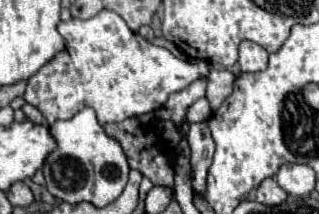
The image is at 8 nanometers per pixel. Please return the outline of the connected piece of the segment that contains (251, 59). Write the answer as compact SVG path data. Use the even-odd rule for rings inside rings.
M242 41L240 43L240 71L262 71L268 67L268 53L254 41Z

